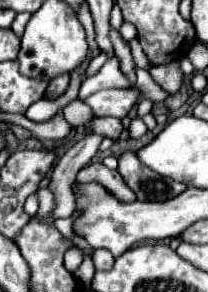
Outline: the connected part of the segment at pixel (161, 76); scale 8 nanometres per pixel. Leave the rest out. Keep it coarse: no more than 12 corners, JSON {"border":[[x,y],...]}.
{"border":[[178,62],[152,66],[152,78],[174,94],[182,86]]}

